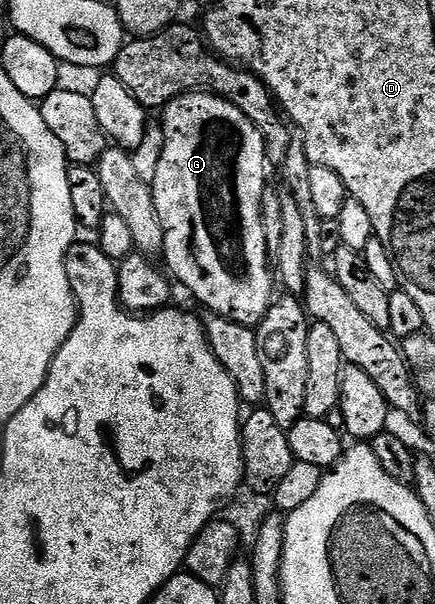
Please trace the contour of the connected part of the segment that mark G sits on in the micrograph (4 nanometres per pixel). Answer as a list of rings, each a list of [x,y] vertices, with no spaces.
[[[210,91],[185,93],[173,99],[163,106],[161,116],[165,147],[161,151],[161,163],[157,163],[157,175],[149,184],[153,203],[157,203],[161,231],[165,231],[162,260],[167,260],[170,276],[178,284],[180,281],[204,305],[207,313],[216,313],[233,323],[258,326],[277,293],[273,257],[267,252],[261,215],[261,199],[269,187],[269,162],[261,131],[233,103]]]

